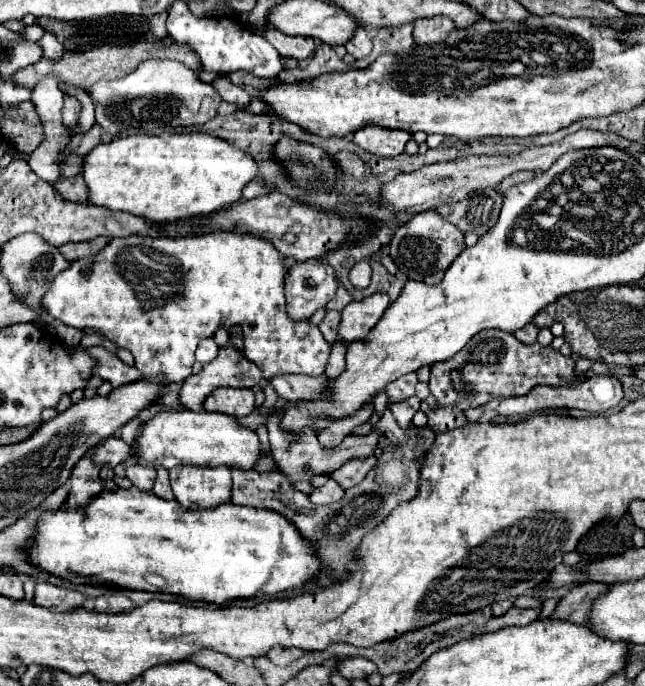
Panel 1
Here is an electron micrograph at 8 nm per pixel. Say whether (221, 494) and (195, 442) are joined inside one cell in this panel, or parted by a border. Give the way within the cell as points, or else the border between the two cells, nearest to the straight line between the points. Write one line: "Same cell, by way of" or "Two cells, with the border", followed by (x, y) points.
Two cells, with the border (169, 471), (172, 468), (181, 465), (197, 466), (200, 468), (228, 467), (232, 469)

